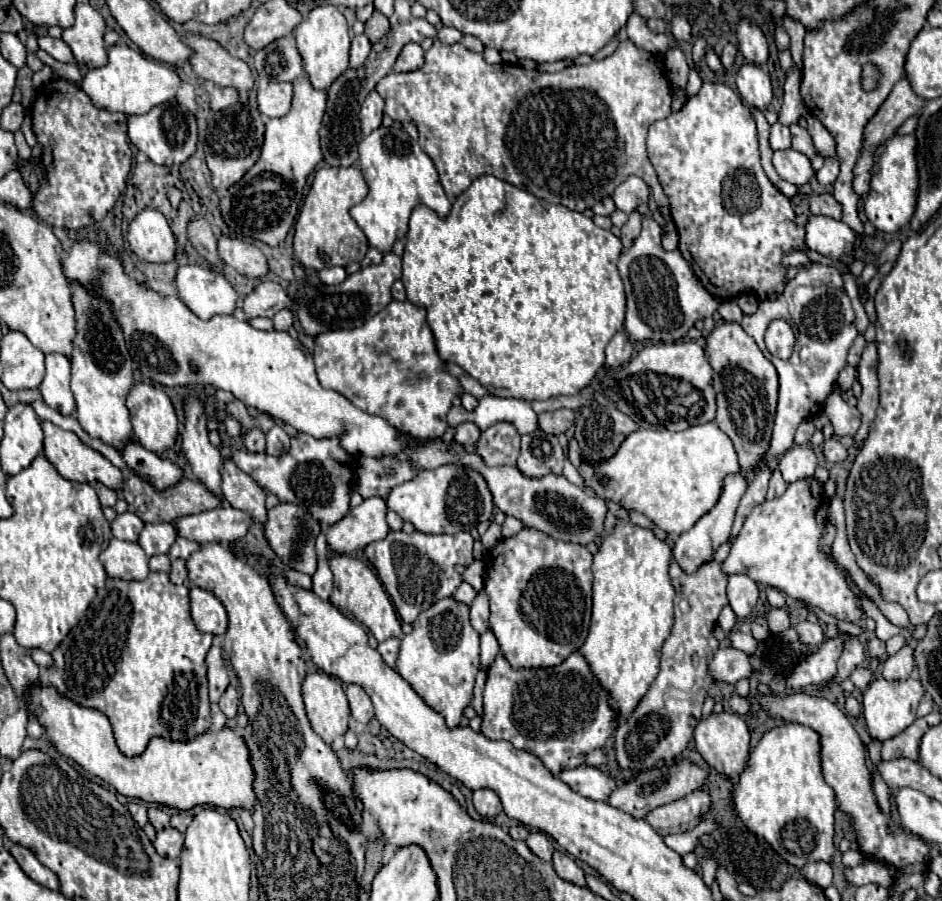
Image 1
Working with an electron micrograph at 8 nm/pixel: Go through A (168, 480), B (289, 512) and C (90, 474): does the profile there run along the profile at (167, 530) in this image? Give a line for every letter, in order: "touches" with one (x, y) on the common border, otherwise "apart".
A: apart
B: apart
C: apart

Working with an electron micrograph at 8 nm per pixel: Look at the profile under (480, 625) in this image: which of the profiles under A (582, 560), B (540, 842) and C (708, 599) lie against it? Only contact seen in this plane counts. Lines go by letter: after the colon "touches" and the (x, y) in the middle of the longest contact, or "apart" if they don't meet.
A: touches (489, 607)
B: apart
C: apart

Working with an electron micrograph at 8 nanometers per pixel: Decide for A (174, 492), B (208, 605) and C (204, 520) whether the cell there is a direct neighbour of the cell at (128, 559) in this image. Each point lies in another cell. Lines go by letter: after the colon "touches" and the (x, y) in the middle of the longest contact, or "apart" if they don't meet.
A: apart
B: apart
C: apart

